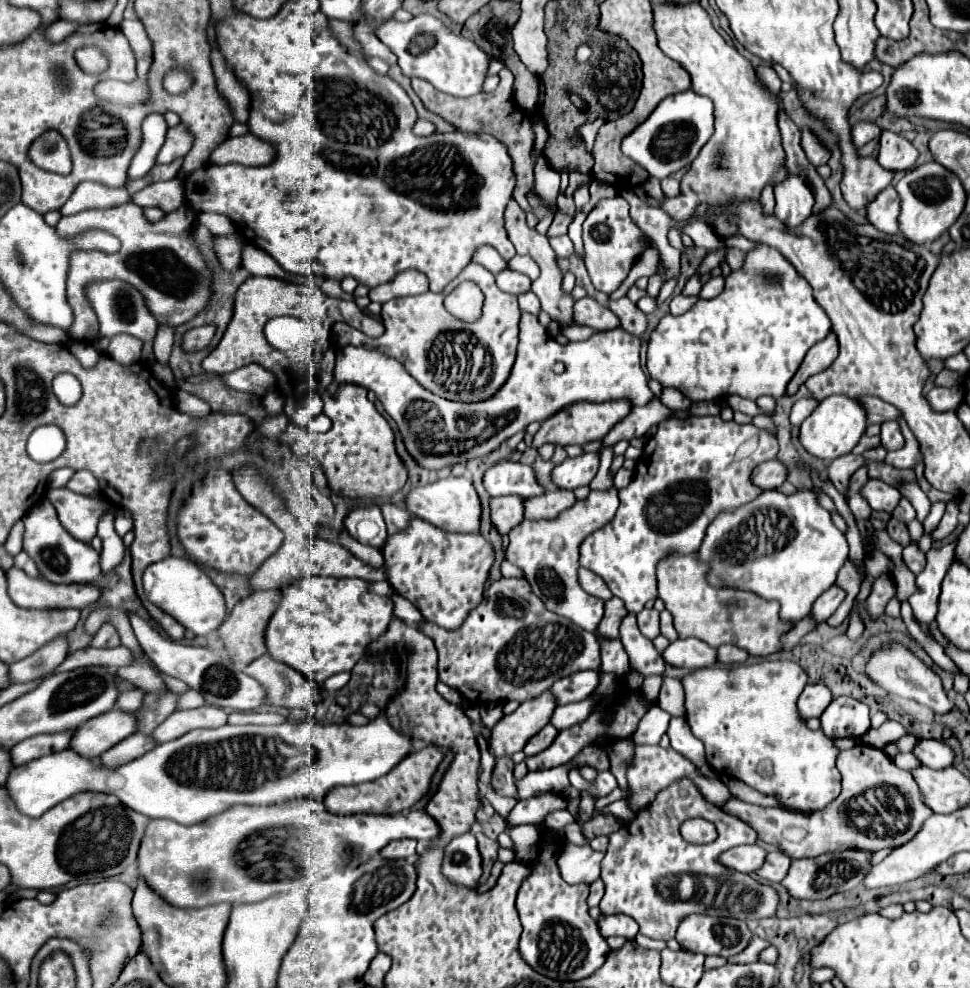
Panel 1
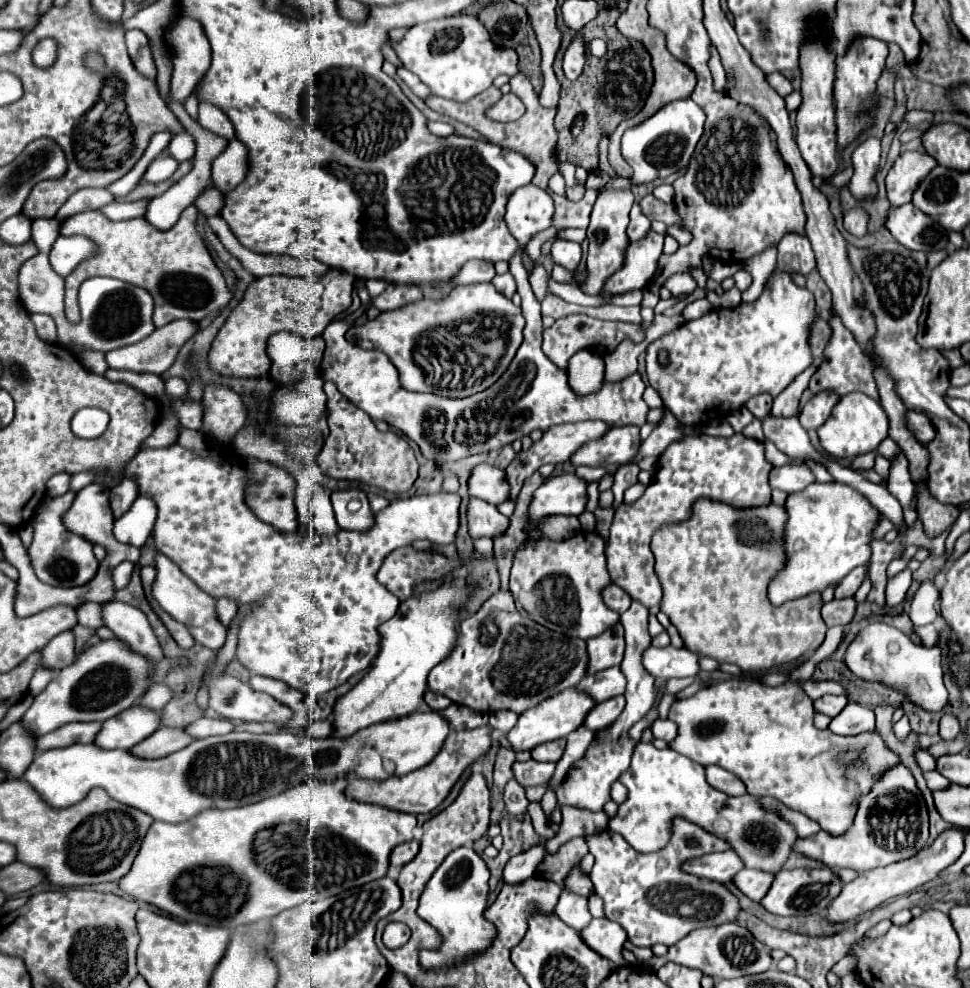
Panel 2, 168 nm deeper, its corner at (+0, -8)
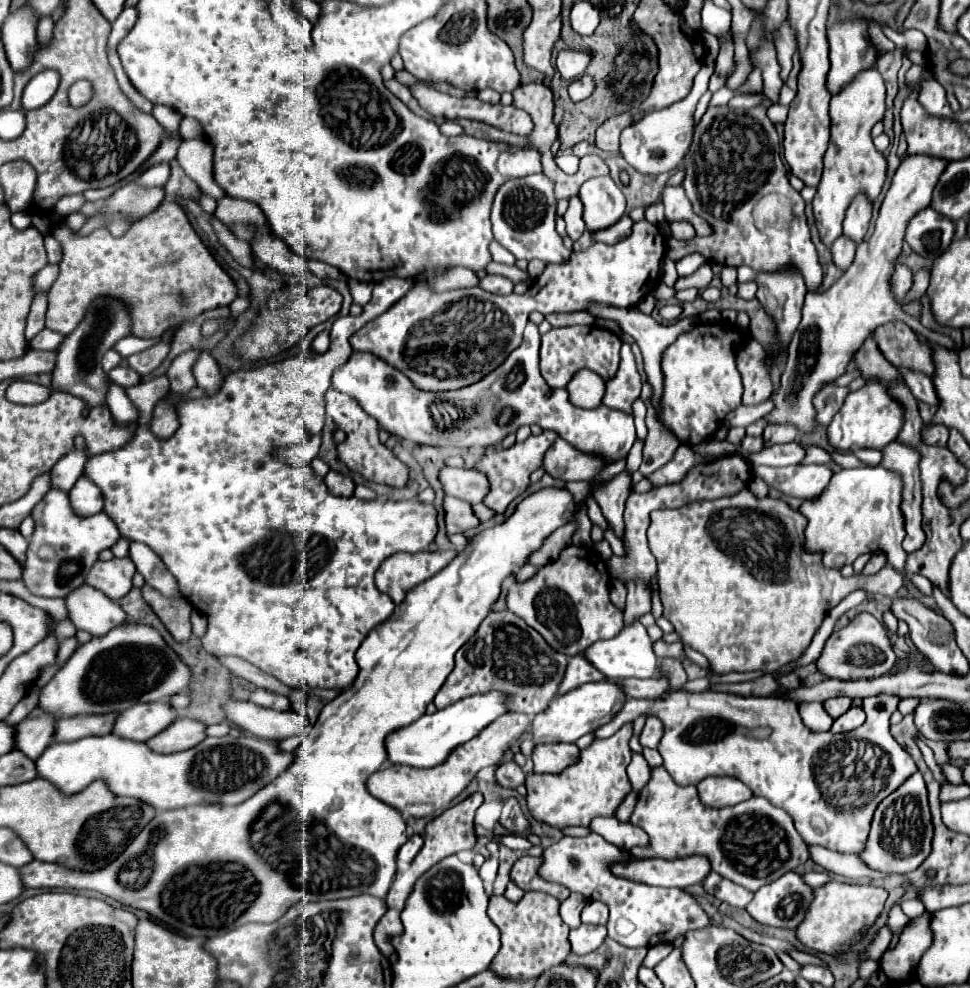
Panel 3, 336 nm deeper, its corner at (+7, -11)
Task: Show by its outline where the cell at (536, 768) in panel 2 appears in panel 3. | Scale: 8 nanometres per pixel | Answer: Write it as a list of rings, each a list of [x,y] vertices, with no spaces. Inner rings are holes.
[[[503,762],[503,764],[499,764],[499,768],[495,772],[497,782],[503,788],[511,788],[511,790],[515,790],[517,786],[521,786],[525,782],[525,776],[527,774],[523,772],[523,768],[519,764],[515,764],[515,762]]]

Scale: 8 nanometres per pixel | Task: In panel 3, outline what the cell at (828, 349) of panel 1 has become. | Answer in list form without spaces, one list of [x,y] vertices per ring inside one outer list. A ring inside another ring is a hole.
[[[767,424],[765,432],[763,432],[765,446],[791,442],[791,440],[797,440],[797,436],[799,436],[799,432],[793,424]]]

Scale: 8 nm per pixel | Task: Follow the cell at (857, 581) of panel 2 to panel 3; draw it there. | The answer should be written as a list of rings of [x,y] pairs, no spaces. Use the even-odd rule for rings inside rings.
[[[881,554],[881,556],[871,556],[871,560],[865,564],[865,568],[863,568],[859,574],[861,574],[861,576],[877,574],[885,564],[887,564],[887,556],[885,556],[885,554]]]

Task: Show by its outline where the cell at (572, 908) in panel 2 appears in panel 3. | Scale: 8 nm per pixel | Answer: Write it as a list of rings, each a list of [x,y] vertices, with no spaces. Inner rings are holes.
[[[571,892],[569,898],[565,902],[561,902],[561,908],[559,908],[559,914],[561,914],[561,920],[569,926],[569,928],[577,928],[581,924],[579,920],[579,914],[585,906],[585,898],[581,894],[575,894]]]

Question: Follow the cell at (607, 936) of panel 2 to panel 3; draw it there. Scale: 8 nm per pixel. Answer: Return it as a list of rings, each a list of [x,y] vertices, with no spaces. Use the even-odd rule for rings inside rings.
[[[581,924],[579,928],[571,930],[569,942],[571,942],[571,952],[583,956],[589,952],[595,952],[607,938],[607,928],[605,926],[585,926]]]

